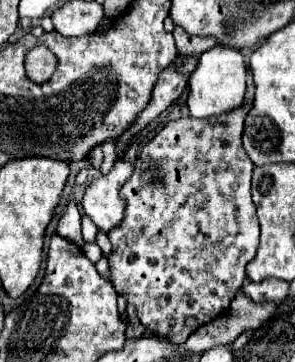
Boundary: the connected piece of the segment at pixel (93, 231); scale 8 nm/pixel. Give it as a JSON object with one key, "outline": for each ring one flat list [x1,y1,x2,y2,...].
{"outline":[[83,216,81,224,83,224,83,240,85,240,85,242,95,242,99,228,91,222,91,218,89,218,89,216]]}

